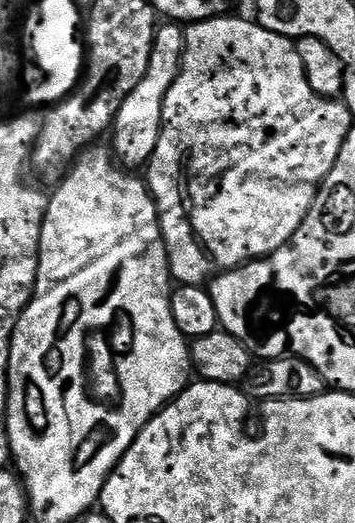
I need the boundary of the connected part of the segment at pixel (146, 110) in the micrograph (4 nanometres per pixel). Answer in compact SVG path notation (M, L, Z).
M163 23L155 30L153 51L149 55L149 71L145 71L145 79L133 87L129 99L121 103L121 111L117 111L113 128L109 137L115 140L113 152L126 168L135 171L146 166L151 160L153 151L157 151L157 139L161 139L163 126L163 108L165 95L169 95L169 87L183 70L183 56L185 55L185 29L179 23Z

